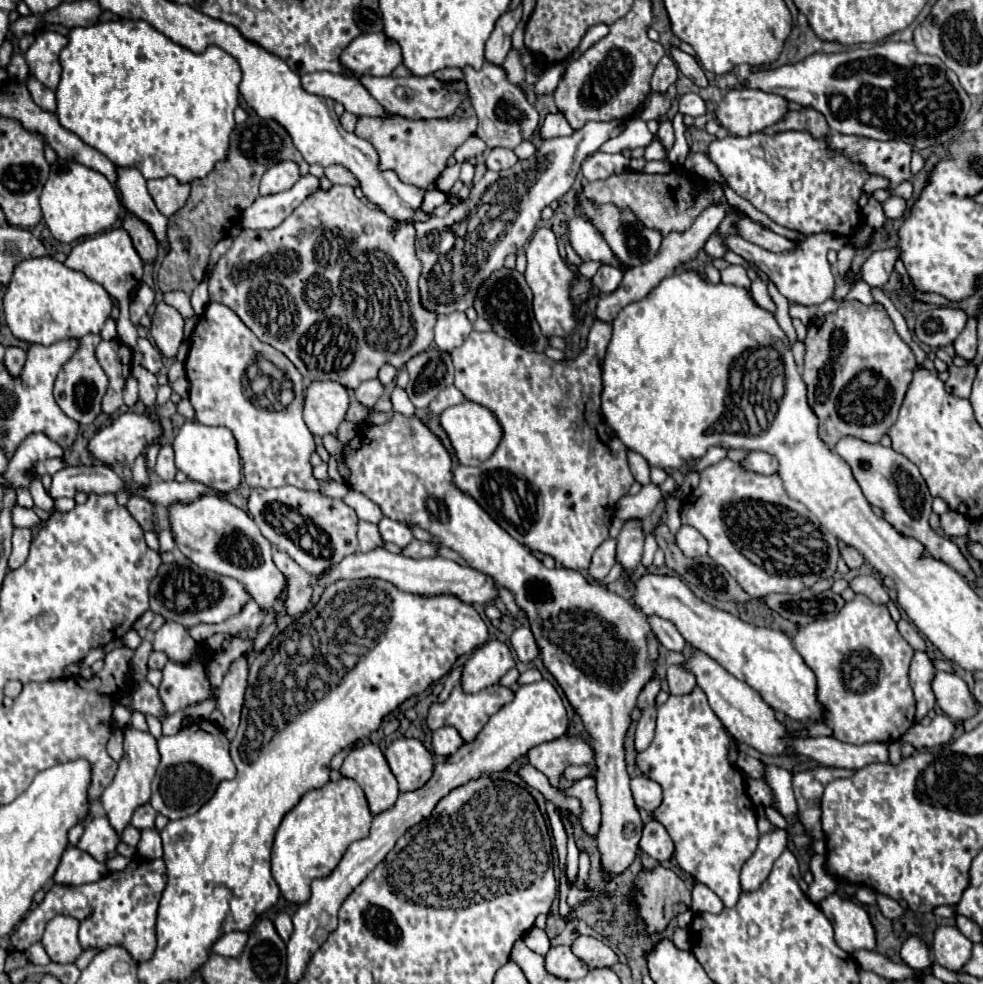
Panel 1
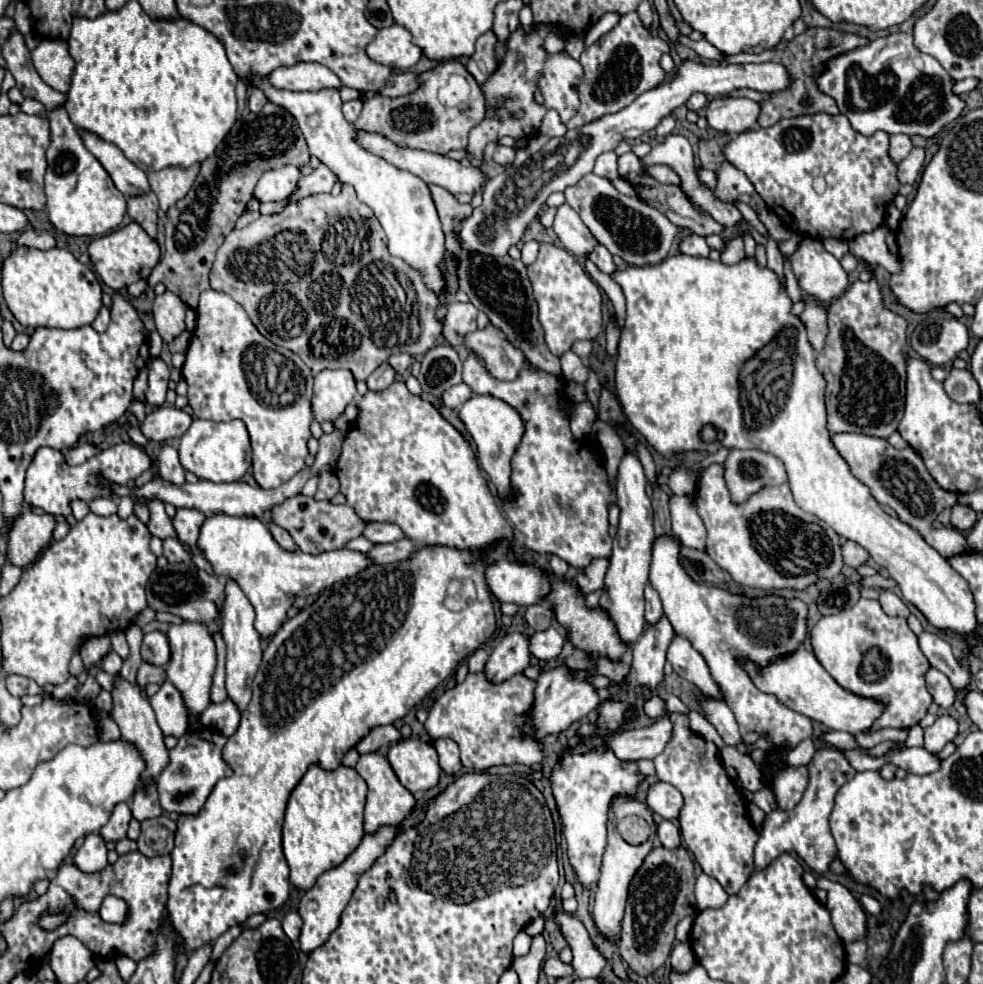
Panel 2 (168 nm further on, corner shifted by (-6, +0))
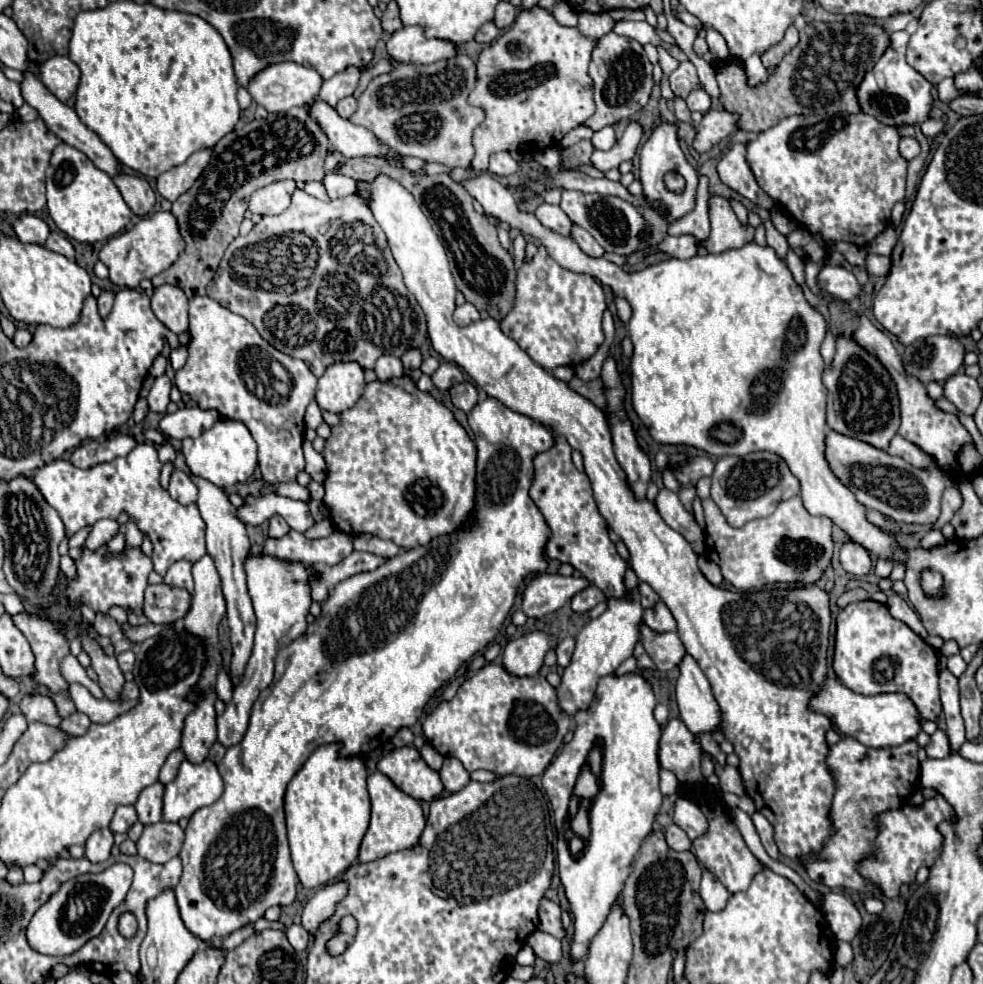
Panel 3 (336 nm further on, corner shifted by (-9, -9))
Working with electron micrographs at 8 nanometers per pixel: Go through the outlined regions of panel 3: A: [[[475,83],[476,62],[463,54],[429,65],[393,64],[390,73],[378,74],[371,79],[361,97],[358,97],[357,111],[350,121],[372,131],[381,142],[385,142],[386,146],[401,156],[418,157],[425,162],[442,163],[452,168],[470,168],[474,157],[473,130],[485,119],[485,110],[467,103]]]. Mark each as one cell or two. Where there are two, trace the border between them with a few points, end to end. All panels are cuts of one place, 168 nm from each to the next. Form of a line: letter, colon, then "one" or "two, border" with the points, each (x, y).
A: one

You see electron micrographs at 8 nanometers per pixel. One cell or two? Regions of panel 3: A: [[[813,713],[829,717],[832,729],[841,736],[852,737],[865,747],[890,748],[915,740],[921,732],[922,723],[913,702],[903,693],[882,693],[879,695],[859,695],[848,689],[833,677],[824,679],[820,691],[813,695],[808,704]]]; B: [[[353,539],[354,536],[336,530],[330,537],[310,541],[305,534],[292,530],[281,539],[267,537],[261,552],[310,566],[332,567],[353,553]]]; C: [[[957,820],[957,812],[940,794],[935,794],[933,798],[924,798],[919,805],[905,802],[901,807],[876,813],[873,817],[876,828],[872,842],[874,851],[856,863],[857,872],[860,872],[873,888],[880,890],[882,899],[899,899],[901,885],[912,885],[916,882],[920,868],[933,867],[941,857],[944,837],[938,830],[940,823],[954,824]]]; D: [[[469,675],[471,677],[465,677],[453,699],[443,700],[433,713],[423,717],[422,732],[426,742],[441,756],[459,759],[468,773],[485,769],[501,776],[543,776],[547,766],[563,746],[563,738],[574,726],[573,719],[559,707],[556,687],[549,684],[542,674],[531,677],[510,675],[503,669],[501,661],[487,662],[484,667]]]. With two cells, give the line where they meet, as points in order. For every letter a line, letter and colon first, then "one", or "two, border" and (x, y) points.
A: one
B: one
C: one
D: one

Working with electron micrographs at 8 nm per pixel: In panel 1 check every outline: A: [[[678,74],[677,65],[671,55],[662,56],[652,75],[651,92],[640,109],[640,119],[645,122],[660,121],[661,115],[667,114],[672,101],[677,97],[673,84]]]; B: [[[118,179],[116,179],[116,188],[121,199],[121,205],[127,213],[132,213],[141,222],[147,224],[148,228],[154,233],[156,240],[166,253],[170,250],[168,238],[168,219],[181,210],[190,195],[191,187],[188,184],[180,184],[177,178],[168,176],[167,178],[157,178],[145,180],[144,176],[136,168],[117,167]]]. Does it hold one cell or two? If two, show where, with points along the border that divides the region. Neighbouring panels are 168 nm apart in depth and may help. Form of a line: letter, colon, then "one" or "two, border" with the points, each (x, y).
A: two, border (673, 86), (671, 85), (664, 94), (651, 91)
B: two, border (147, 181), (146, 189), (155, 206), (168, 217)

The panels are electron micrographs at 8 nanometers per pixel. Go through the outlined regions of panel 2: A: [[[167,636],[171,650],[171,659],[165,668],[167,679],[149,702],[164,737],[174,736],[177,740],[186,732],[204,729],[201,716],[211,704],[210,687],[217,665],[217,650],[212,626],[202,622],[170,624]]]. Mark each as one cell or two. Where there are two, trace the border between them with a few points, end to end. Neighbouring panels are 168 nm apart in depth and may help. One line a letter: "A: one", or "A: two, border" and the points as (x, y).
A: two, border (166, 679), (181, 696), (189, 730)

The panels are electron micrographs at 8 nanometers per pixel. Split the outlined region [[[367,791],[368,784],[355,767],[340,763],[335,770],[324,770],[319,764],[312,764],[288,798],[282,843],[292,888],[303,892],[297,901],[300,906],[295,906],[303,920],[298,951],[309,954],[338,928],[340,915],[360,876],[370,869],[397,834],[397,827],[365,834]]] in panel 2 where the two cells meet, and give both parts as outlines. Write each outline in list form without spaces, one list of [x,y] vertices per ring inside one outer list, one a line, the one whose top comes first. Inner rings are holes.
[[[341,763],[335,770],[324,770],[319,764],[308,766],[288,798],[283,823],[283,852],[292,888],[309,890],[323,872],[340,866],[356,850],[365,835],[367,791],[368,784],[355,767]]]
[[[384,827],[374,834],[365,834],[356,850],[340,866],[323,872],[316,879],[312,888],[303,891],[303,895],[297,901],[297,904],[300,903],[300,906],[295,906],[295,910],[297,910],[303,920],[297,944],[298,951],[309,954],[318,946],[322,946],[330,934],[338,928],[340,915],[342,915],[344,908],[346,908],[348,901],[350,901],[351,894],[353,894],[360,876],[370,869],[375,859],[379,858],[379,855],[382,855],[383,851],[387,849],[388,845],[395,838],[397,829],[397,827]]]

